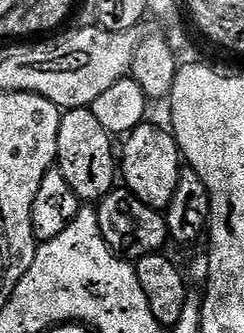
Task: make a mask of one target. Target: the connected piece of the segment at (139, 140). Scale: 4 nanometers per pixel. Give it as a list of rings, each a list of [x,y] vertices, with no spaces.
[[[145,121],[128,132],[123,143],[124,156],[121,154],[118,159],[123,186],[134,193],[138,201],[146,201],[146,205],[150,205],[155,211],[163,212],[174,197],[174,189],[178,189],[182,156],[176,138],[167,126],[155,127],[151,121]]]

